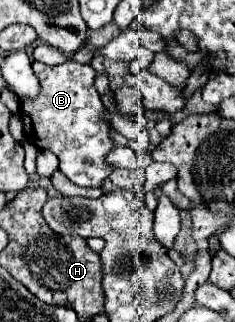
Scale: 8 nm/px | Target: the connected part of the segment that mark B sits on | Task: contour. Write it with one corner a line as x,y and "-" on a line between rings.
33,62
41,90
35,98
19,98
25,136
39,150
49,150
59,158
59,170
77,186
101,188
105,178
115,170
107,164
107,154
115,148
109,124
103,120
105,106
95,88
95,70
89,64
65,62
47,66

